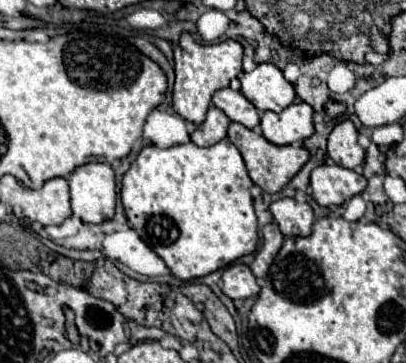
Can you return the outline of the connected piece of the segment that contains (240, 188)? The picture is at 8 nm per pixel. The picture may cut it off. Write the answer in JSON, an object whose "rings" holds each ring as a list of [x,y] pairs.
{"rings":[[[222,139],[210,147],[198,147],[192,141],[160,149],[148,145],[140,151],[122,179],[122,203],[132,229],[164,259],[174,277],[188,281],[218,271],[242,255],[250,255],[258,245],[258,223],[250,195],[252,181],[240,151],[230,139]]]}

